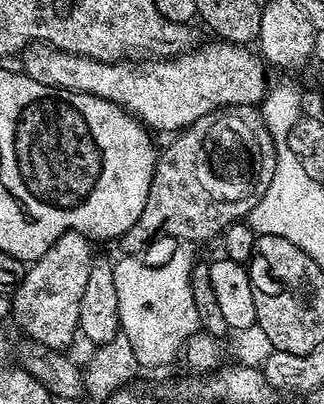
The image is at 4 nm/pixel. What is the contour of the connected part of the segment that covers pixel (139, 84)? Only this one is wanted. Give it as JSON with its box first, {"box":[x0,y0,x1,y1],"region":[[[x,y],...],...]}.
{"box":[22,40,269,132],"region":[[[211,40],[208,46],[200,45],[166,60],[139,60],[132,64],[122,62],[95,62],[92,58],[81,58],[78,54],[67,54],[46,44],[35,44],[22,55],[22,73],[28,74],[37,84],[45,84],[62,90],[76,90],[82,94],[92,94],[110,102],[116,102],[127,113],[139,119],[144,126],[155,130],[173,130],[180,132],[193,125],[201,116],[226,106],[258,107],[269,89],[264,59],[254,49],[243,44]]]}

